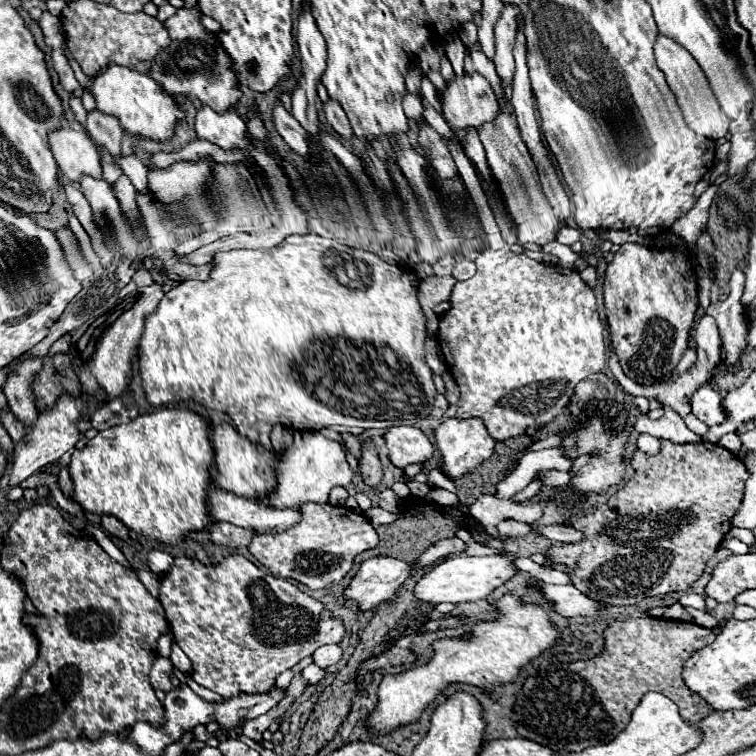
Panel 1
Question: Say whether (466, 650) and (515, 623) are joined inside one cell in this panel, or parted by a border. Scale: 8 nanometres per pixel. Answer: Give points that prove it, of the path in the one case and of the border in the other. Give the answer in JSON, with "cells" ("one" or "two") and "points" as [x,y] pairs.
{"cells":"one","points":[[509,622]]}

